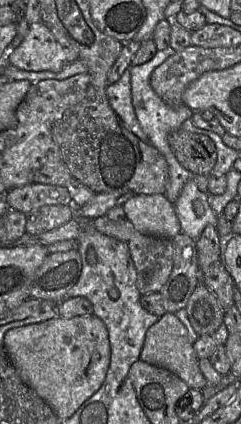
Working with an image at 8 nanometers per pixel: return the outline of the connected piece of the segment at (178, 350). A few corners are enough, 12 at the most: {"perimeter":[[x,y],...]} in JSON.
{"perimeter":[[166,312],[146,332],[140,359],[189,388],[206,385],[184,324]]}

